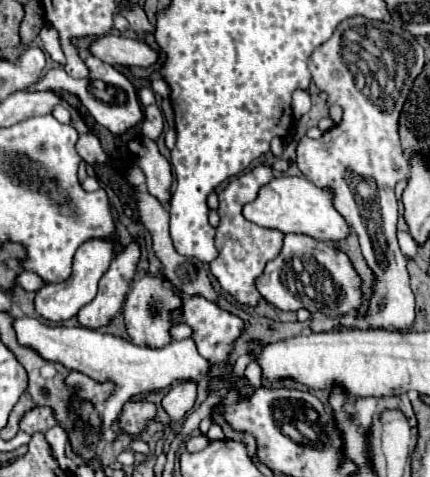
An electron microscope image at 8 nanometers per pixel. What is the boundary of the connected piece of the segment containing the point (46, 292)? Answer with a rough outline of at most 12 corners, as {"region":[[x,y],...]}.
{"region":[[108,238],[86,240],[72,276],[36,292],[50,322],[78,314],[98,290],[114,258]]}

